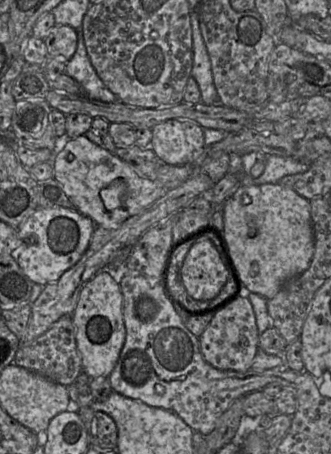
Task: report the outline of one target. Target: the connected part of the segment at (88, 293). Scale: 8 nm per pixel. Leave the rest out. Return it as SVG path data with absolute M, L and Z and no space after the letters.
M102 270L93 276L79 294L76 308L72 313L72 321L76 329L76 345L83 372L92 379L108 378L117 363L126 337L119 274Z

